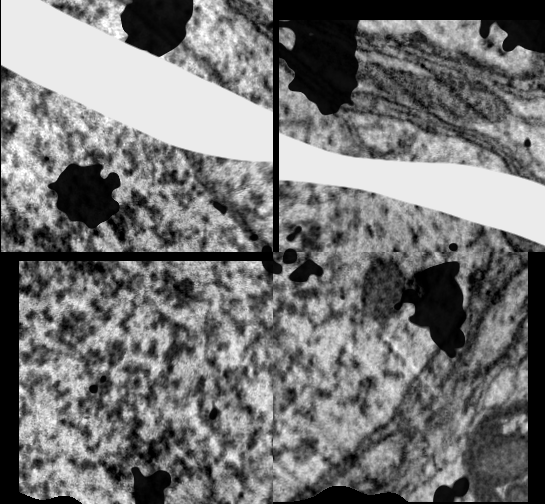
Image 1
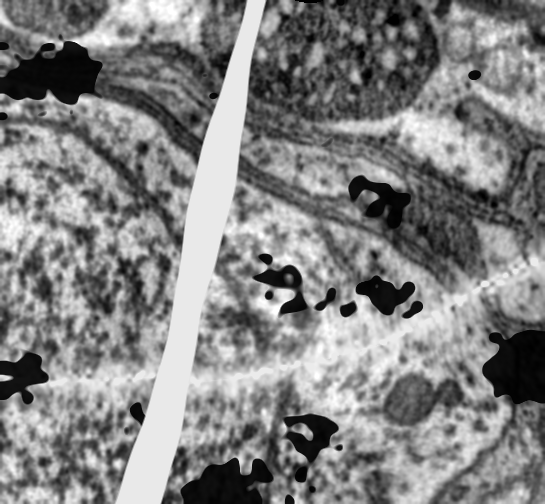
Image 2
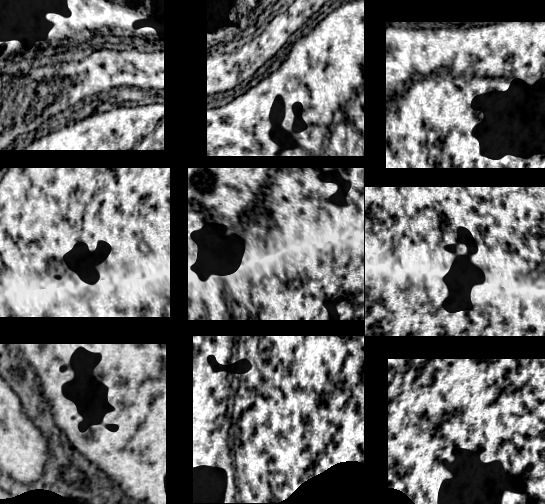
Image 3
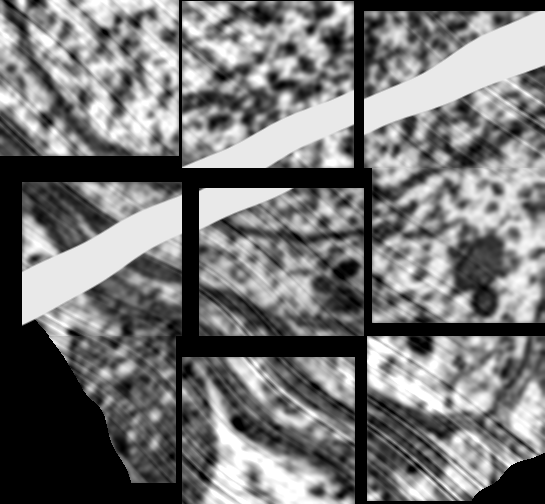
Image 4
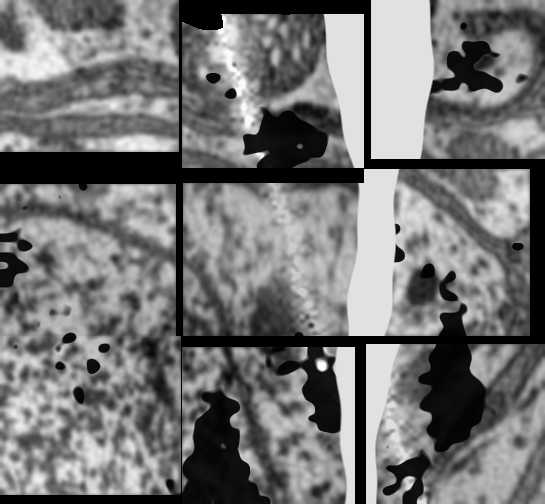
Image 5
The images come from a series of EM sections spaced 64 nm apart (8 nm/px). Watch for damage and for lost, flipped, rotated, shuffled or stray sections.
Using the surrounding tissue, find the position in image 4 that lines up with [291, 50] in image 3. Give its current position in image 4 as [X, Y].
[214, 285]

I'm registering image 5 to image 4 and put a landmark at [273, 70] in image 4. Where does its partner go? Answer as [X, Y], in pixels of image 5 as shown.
[133, 362]

